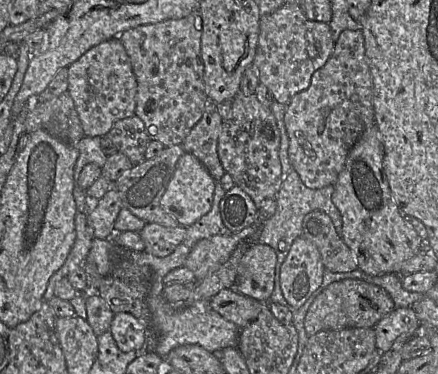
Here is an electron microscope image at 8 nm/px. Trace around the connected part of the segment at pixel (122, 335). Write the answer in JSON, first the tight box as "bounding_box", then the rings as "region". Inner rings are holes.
{"bounding_box":[110,312,148,352],"region":[[[120,312],[114,315],[110,332],[121,351],[142,352],[147,346],[148,328],[148,323],[130,313]]]}

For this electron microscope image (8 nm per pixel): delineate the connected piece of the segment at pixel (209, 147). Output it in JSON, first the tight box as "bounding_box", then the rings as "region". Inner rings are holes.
{"bounding_box":[182,100,226,181],"region":[[[209,100],[201,119],[182,143],[183,150],[194,155],[215,181],[220,181],[226,173],[218,155],[218,138],[222,121],[217,103]]]}

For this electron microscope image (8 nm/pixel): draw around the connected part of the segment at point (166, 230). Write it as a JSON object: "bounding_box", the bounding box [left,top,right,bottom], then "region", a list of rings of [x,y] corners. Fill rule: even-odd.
{"bounding_box":[140,223,186,257],"region":[[[147,223],[140,236],[145,245],[145,252],[157,257],[166,257],[173,253],[186,235],[186,227],[165,227],[157,223]]]}

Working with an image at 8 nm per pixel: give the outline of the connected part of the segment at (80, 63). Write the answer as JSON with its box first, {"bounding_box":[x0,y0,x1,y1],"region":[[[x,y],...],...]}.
{"bounding_box":[68,38,137,137],"region":[[[118,38],[90,48],[68,67],[68,71],[68,92],[85,136],[103,137],[117,121],[135,114],[137,81],[130,58]]]}

